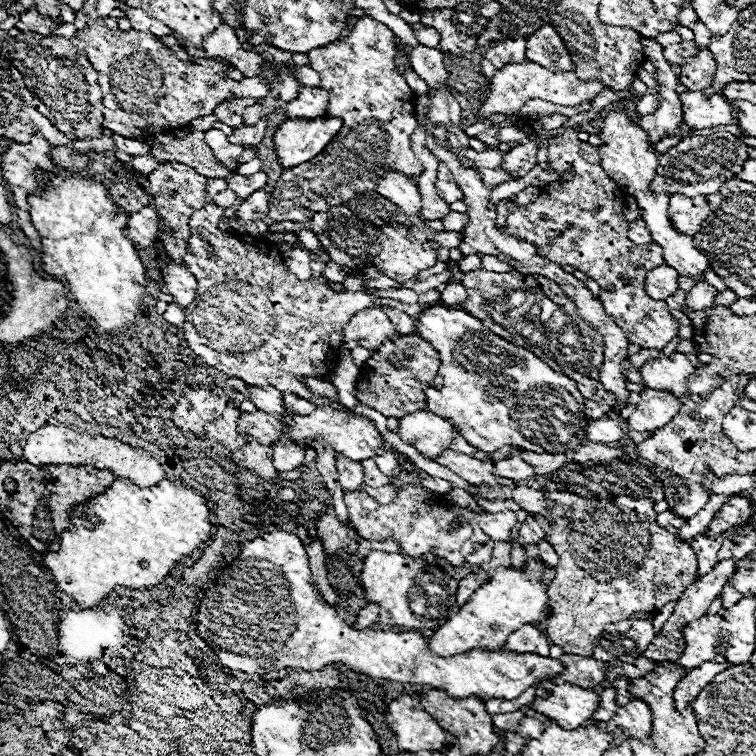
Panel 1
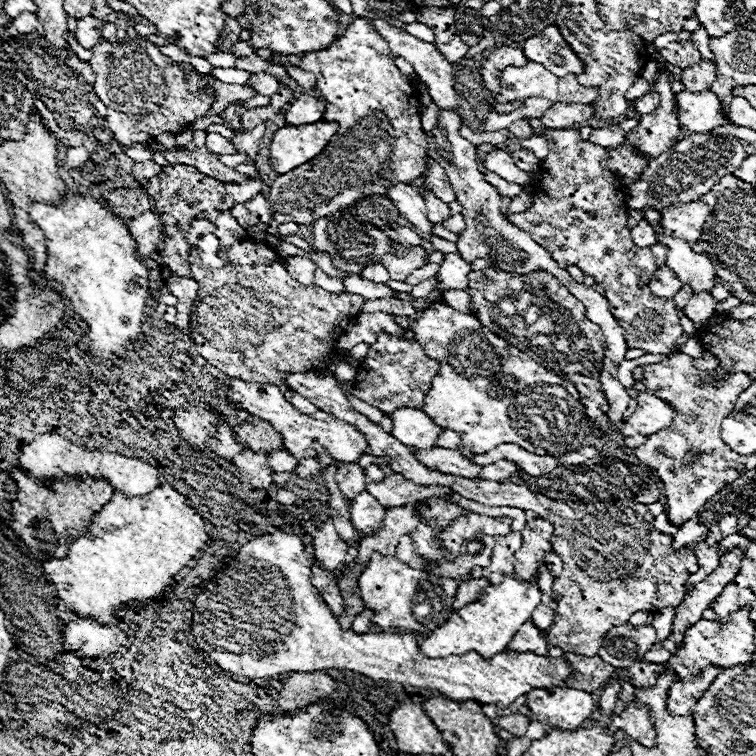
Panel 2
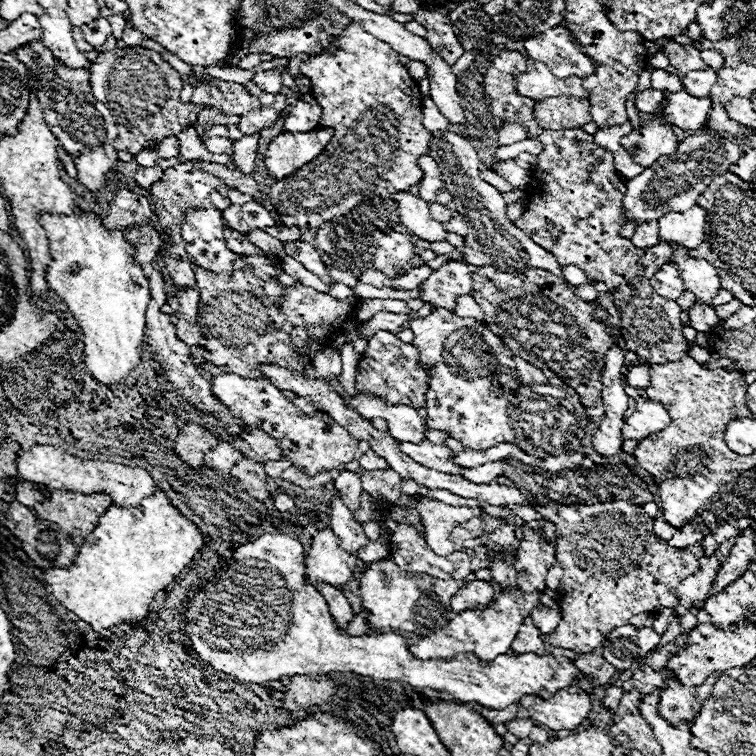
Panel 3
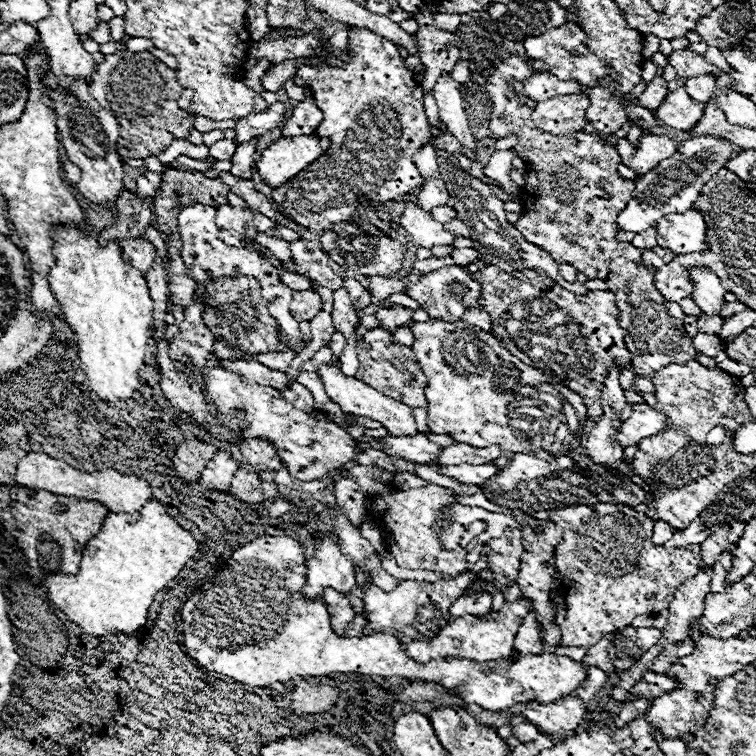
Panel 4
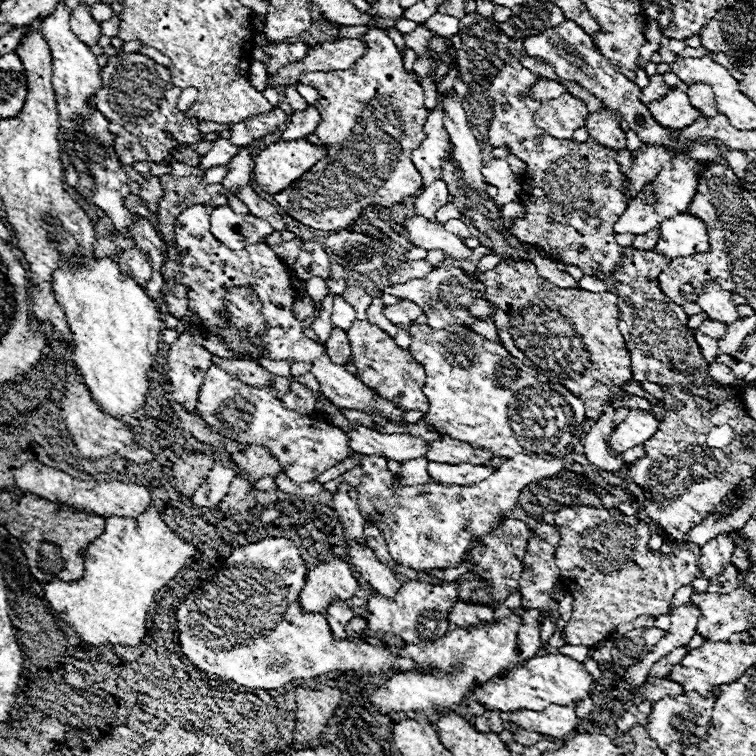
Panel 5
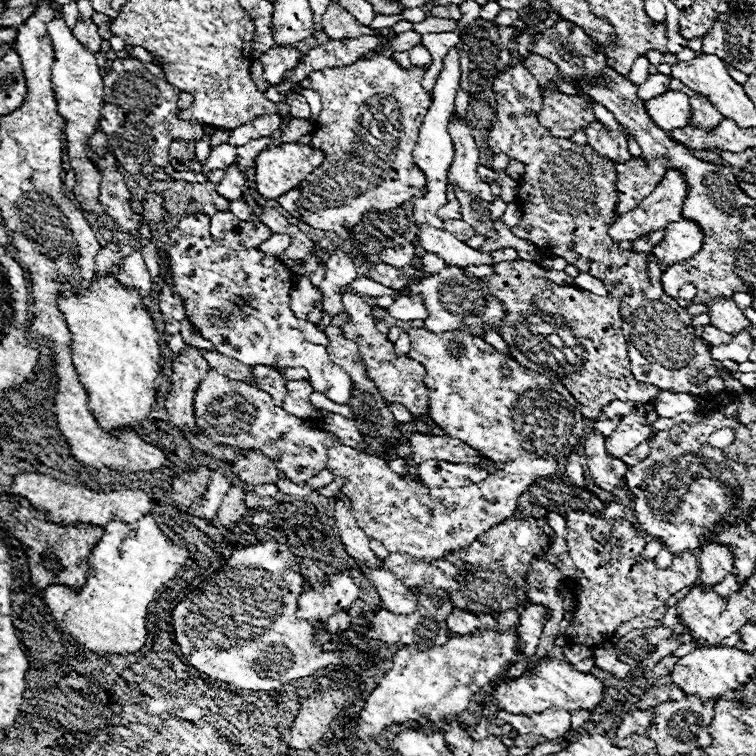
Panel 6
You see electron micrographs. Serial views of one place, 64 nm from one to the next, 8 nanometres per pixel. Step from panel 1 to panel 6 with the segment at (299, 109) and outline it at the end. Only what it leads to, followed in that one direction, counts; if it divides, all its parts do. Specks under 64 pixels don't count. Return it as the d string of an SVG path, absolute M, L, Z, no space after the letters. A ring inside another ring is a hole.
M292 118L282 134L280 134L280 142L298 142L304 134L310 134L314 130L314 122L312 120L302 120L302 118Z

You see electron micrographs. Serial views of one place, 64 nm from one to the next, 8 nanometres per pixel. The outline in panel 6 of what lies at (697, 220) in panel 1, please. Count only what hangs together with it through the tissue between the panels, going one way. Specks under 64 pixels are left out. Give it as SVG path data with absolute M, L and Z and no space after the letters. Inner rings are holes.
M680 218L680 222L672 222L672 226L666 226L664 230L664 240L652 250L662 264L670 266L680 260L688 260L698 254L704 244L704 230L692 220Z

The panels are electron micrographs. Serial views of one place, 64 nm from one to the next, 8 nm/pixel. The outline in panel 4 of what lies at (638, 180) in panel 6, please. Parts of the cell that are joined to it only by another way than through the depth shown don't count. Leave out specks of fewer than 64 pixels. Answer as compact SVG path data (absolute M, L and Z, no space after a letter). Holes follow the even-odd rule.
M642 134L638 138L638 144L632 144L628 138L618 140L618 154L626 166L638 172L638 176L652 170L660 160L670 158L676 152L674 140L670 140L666 134Z

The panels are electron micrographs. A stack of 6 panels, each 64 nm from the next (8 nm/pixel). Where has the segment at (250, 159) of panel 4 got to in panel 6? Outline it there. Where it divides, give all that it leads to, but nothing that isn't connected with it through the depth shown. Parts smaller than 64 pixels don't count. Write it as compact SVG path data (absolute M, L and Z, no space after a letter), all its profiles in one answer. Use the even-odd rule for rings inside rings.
M234 162L232 166L228 166L226 176L222 178L222 182L216 186L218 194L224 196L226 200L240 200L242 198L242 188L246 184L246 174L238 168L238 164Z

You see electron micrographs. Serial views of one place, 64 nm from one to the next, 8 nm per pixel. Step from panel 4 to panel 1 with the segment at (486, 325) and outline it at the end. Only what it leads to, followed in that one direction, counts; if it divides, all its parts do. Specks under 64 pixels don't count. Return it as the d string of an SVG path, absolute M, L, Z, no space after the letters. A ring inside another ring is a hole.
M448 282L446 288L442 290L442 300L448 306L462 304L466 300L466 288L460 282Z

